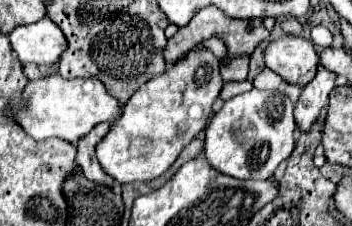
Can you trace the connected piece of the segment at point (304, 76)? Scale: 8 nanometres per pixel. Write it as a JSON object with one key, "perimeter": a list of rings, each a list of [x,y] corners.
{"perimeter":[[[285,34],[267,46],[265,64],[285,82],[303,88],[313,74],[317,74],[319,54],[315,52],[311,40]]]}

